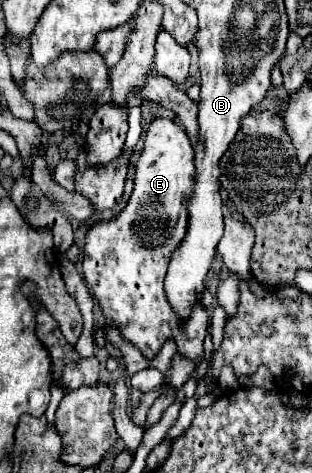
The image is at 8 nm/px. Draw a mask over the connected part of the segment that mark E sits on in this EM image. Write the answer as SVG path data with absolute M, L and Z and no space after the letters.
M154 118L148 124L144 136L144 148L136 162L136 176L134 176L134 190L124 206L124 210L110 218L98 220L86 232L86 246L82 256L82 274L90 288L90 292L98 298L102 312L118 326L126 340L140 348L146 358L154 358L166 340L174 340L178 344L178 354L186 356L192 362L202 358L202 344L208 334L208 314L206 308L198 302L194 306L190 318L186 322L178 322L178 314L170 306L166 292L164 292L164 276L168 270L168 262L182 238L186 236L186 222L188 222L188 206L190 194L194 192L194 146L184 130L184 126L176 124L170 118Z

